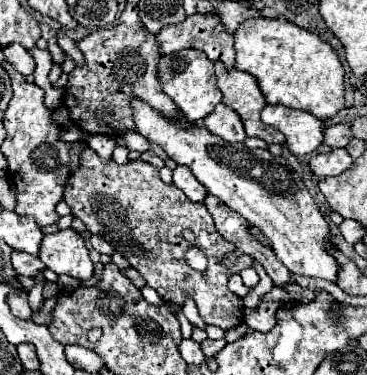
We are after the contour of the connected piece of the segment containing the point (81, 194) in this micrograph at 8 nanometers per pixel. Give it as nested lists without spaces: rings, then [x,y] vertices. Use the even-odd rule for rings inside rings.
[[[85,148],[79,156],[79,168],[67,178],[63,200],[71,208],[71,214],[79,218],[91,234],[103,236],[121,252],[143,276],[145,284],[171,304],[171,308],[183,308],[187,294],[195,300],[207,324],[227,330],[243,320],[243,300],[227,288],[227,280],[233,272],[221,262],[225,254],[231,254],[231,244],[217,234],[205,204],[195,204],[185,198],[177,186],[165,184],[155,166],[143,160],[133,160],[125,166],[117,166],[115,162],[105,164],[91,148]],[[189,248],[205,252],[209,258],[205,272],[195,272],[187,266],[183,254]]]

